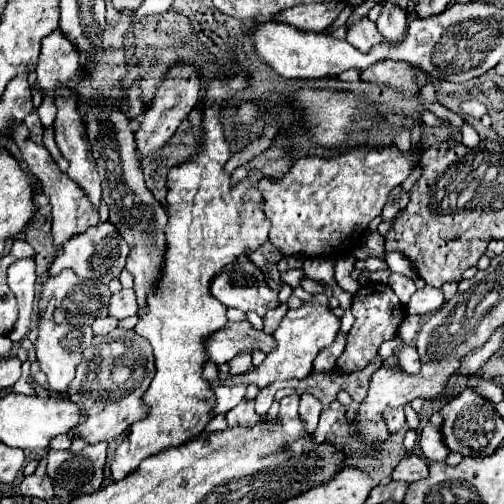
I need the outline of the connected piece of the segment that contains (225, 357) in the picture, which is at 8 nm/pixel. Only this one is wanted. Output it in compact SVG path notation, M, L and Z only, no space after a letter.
M228 321L224 329L220 329L218 333L212 333L212 337L206 337L204 345L206 345L208 361L222 365L242 349L252 351L252 347L260 347L264 353L268 353L276 343L270 335L254 329L248 321L240 321L240 323Z

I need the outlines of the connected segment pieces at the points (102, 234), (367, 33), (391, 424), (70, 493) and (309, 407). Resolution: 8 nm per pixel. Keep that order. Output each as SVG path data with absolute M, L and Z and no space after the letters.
M98 223L78 237L72 237L62 245L62 253L52 261L48 269L48 277L56 277L62 269L72 269L80 279L100 279L102 283L108 283L112 279L118 279L128 257L128 245L124 237L118 233L118 229L112 223Z
M364 17L362 21L358 21L354 27L348 29L348 37L346 37L348 43L352 43L356 49L360 49L362 53L368 53L374 45L378 43L384 43L384 37L378 33L376 25Z
M398 407L398 409L388 409L386 411L386 425L388 429L394 433L398 429L402 429L406 423L406 417L404 417L404 407Z
M88 445L80 453L72 451L48 451L48 475L54 483L56 497L62 499L74 499L80 495L88 495L100 489L104 479L104 465L106 465L106 445Z
M302 393L302 403L300 403L300 417L306 421L306 431L314 433L318 425L318 415L322 411L322 405L308 393Z

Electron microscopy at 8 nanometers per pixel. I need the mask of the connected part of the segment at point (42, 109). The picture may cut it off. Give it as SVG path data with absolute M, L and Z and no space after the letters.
M56 29L42 41L42 53L40 53L38 69L36 69L38 85L40 85L42 97L44 97L36 111L46 129L54 125L54 117L58 113L58 107L54 103L58 87L68 85L72 81L72 77L78 73L78 69L80 69L78 51L62 35L62 31Z

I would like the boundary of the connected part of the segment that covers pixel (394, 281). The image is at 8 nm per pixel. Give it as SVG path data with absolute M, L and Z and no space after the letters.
M392 273L390 279L388 279L388 285L394 289L394 293L398 295L398 299L406 305L410 295L416 291L416 285L410 277L404 277L404 275L398 275L398 273Z

